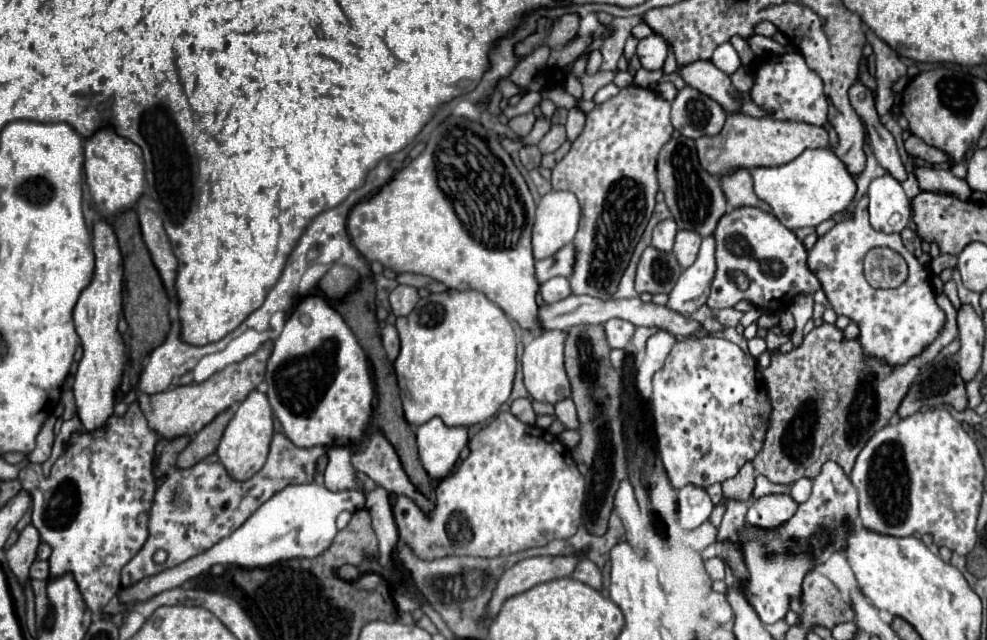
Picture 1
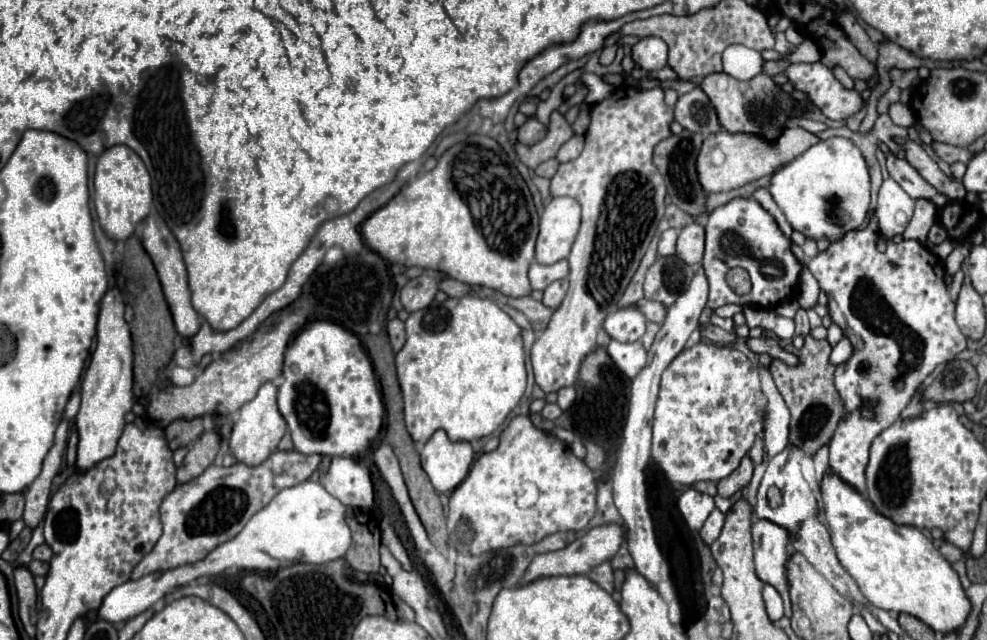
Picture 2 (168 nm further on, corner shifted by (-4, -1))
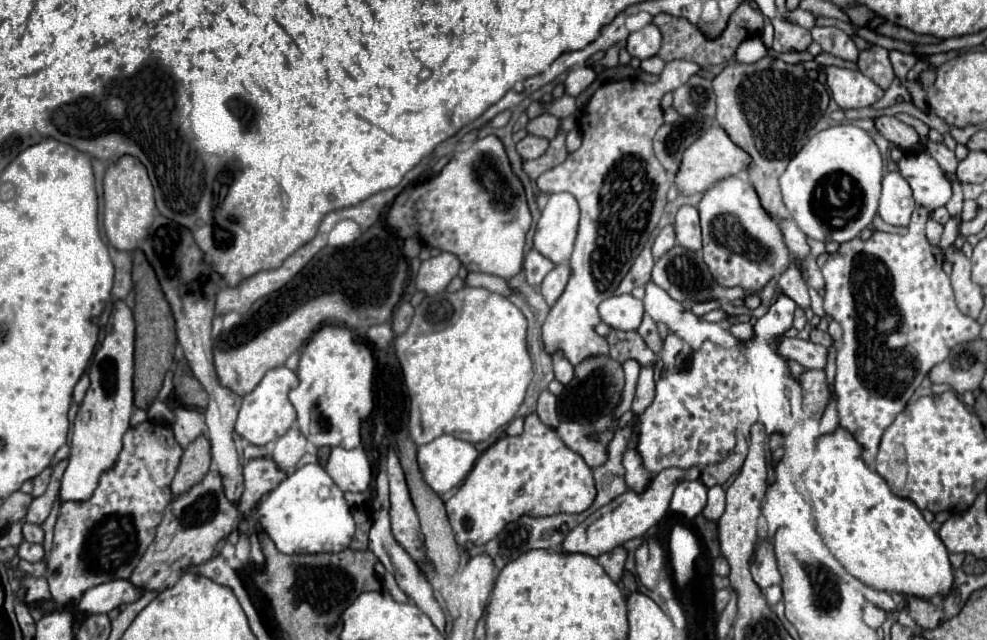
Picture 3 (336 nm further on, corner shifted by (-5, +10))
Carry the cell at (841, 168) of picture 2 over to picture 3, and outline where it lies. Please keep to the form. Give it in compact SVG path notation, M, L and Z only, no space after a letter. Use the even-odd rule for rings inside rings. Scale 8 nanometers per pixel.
M847 125L823 129L807 139L779 179L791 219L809 237L823 243L845 243L861 235L877 213L883 179L883 157L867 131Z

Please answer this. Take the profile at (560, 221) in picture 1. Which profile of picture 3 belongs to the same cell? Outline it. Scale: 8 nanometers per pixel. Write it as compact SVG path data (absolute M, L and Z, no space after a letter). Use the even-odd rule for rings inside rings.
M555 193L549 197L543 213L541 213L541 219L537 223L537 229L535 229L535 235L533 235L533 245L535 249L545 255L547 259L551 259L555 265L561 265L561 263L567 263L571 253L573 253L573 243L579 241L579 226L577 232L577 223L581 221L581 207L580 207L580 220L579 220L579 205L577 201L573 199L573 195L569 193Z

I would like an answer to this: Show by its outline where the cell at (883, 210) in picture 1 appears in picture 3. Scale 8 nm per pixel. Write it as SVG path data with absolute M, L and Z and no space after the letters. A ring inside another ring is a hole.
M895 171L883 177L883 193L879 201L879 215L885 223L895 227L907 227L915 201L909 183Z

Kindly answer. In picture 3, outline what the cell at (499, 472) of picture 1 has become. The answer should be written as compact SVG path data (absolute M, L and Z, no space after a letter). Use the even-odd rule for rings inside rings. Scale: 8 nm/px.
M533 413L525 417L525 431L517 437L503 437L479 455L475 467L457 489L457 493L447 501L447 515L459 545L473 543L477 547L491 541L507 523L519 519L521 515L557 515L557 513L581 513L593 505L597 495L593 475L561 439L557 439L555 429L545 427L541 419Z

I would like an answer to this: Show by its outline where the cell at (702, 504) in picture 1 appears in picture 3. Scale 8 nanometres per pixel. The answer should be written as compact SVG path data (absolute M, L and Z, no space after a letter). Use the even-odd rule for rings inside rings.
M681 481L675 487L671 499L671 511L685 515L687 519L697 517L707 501L707 487L701 481Z

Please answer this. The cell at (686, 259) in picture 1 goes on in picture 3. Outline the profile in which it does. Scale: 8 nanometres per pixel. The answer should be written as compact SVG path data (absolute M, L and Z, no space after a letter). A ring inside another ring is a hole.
M683 205L675 217L677 243L689 251L701 251L701 227L699 213L691 205Z

